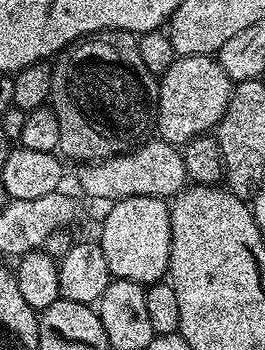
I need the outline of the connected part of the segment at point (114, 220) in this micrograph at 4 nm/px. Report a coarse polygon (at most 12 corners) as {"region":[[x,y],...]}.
{"region":[[115,200],[98,242],[113,279],[159,283],[170,261],[169,204]]}

